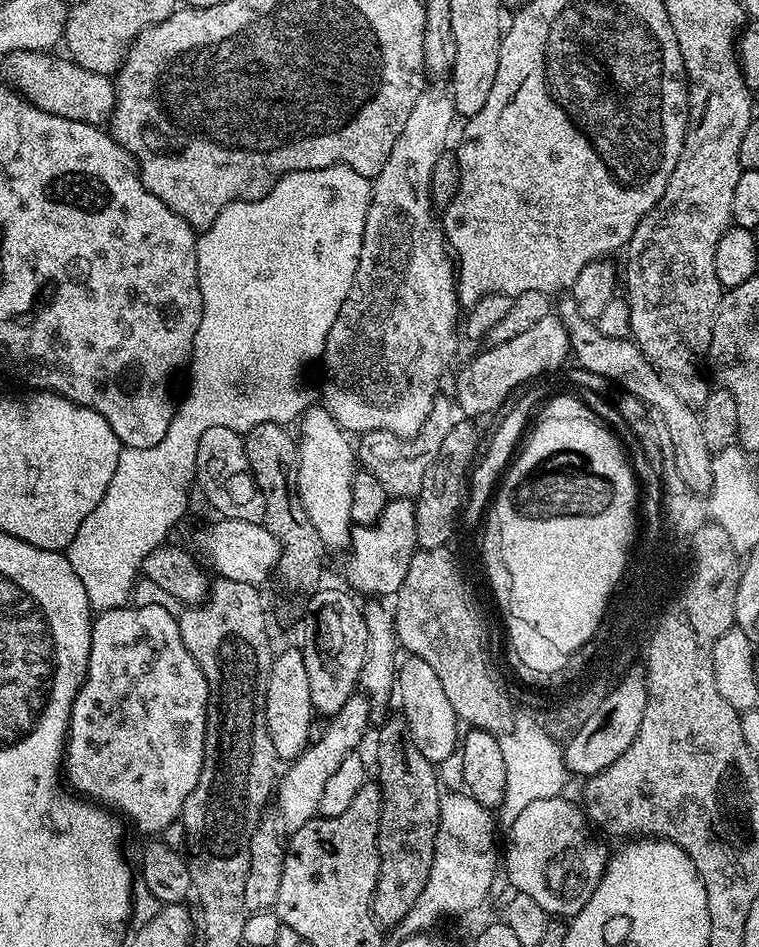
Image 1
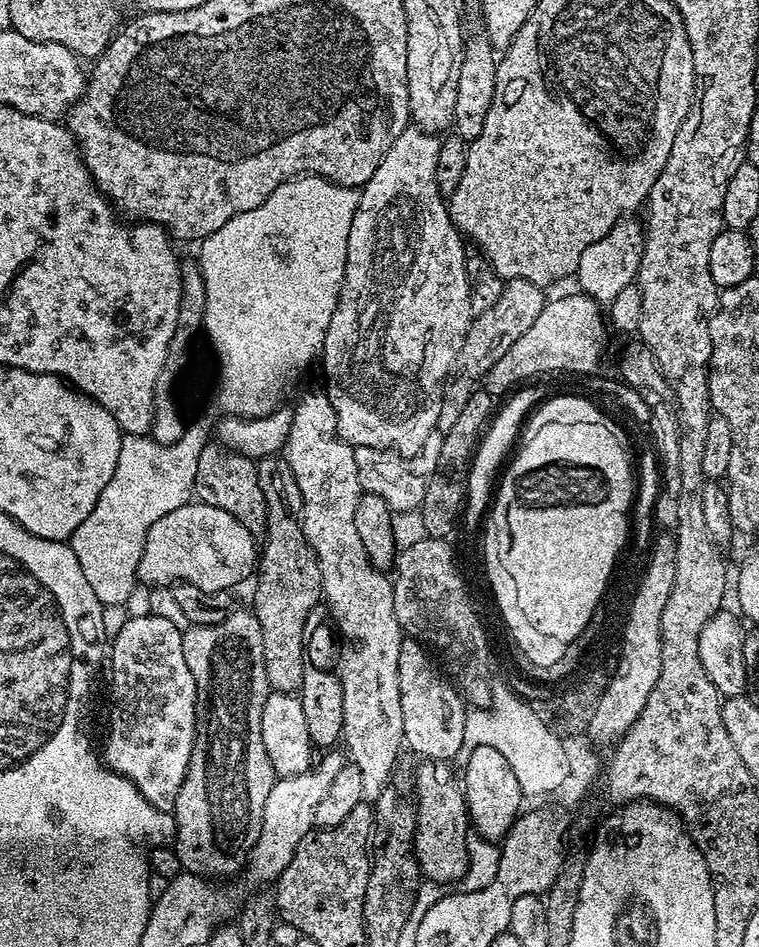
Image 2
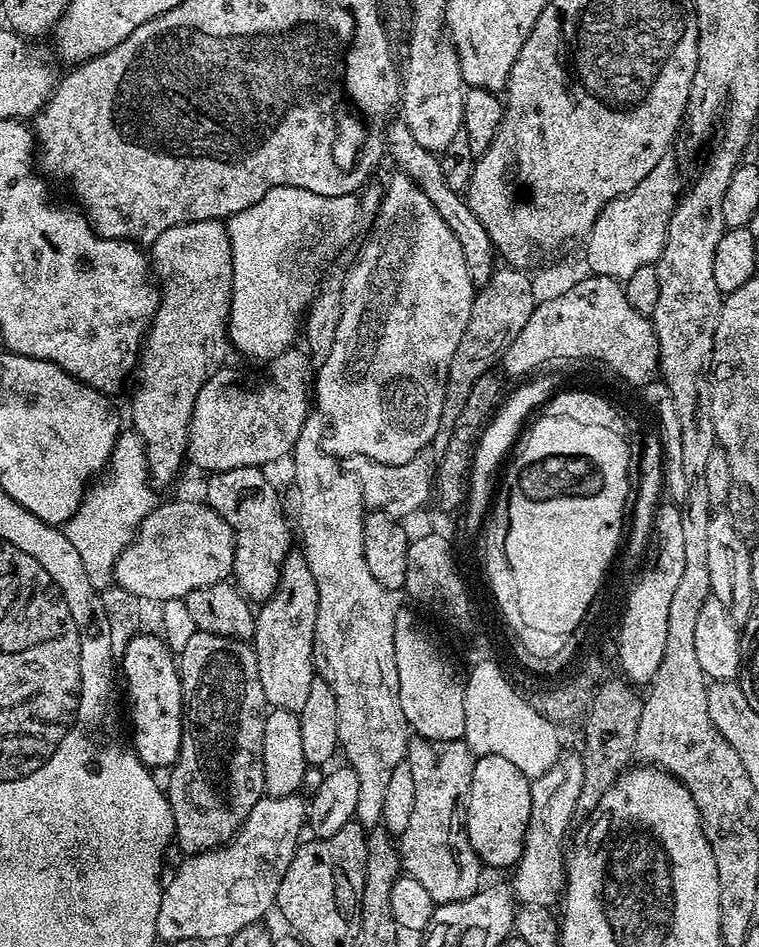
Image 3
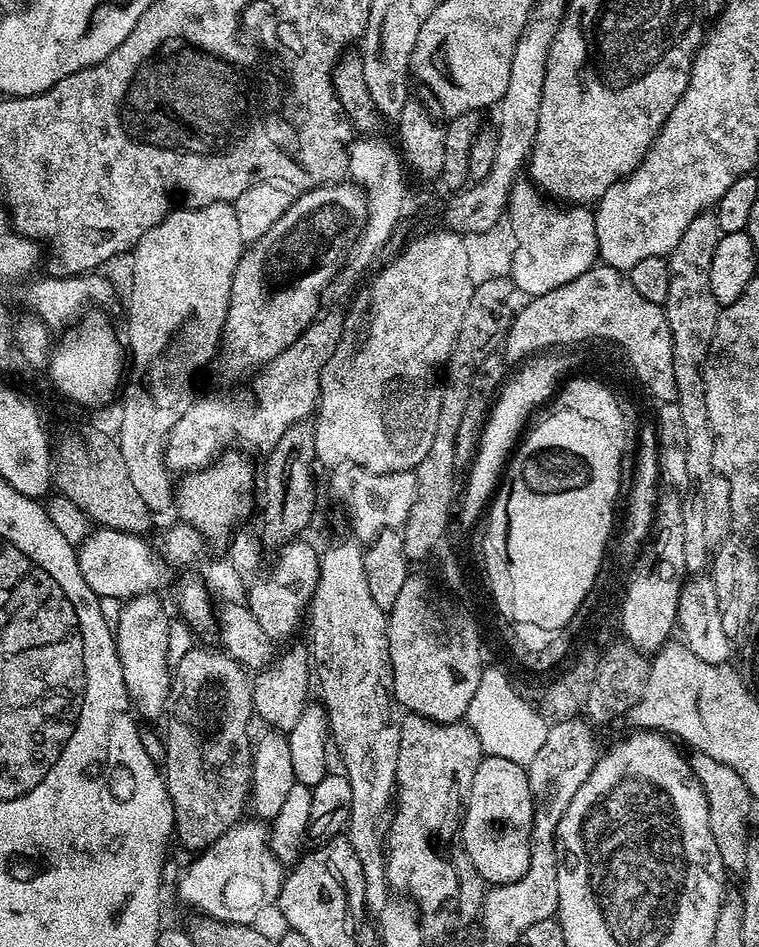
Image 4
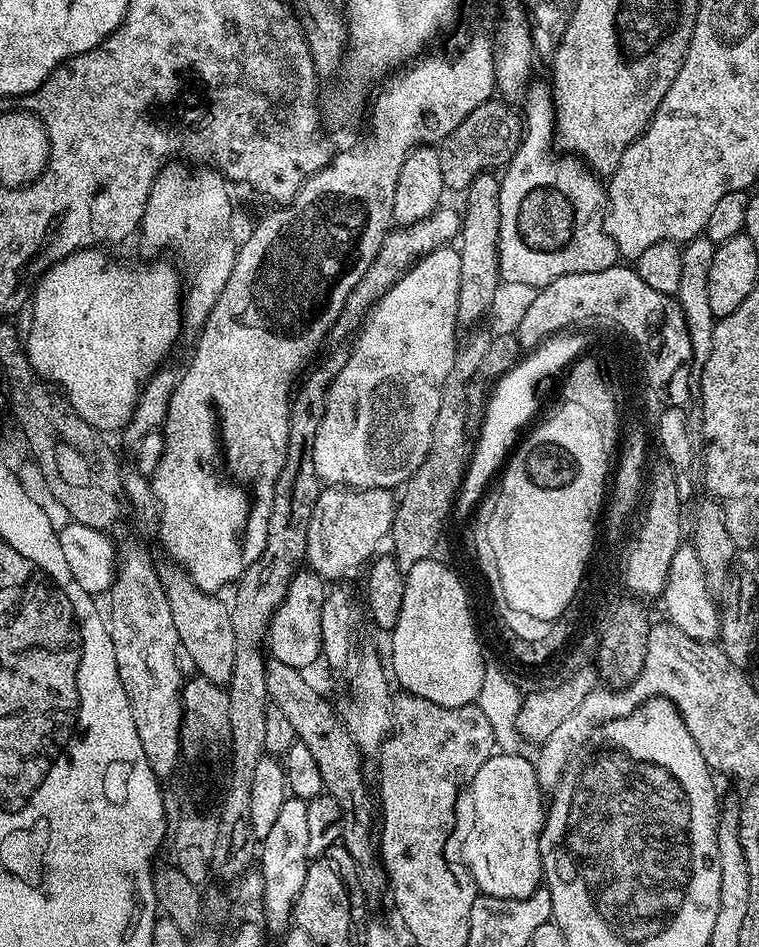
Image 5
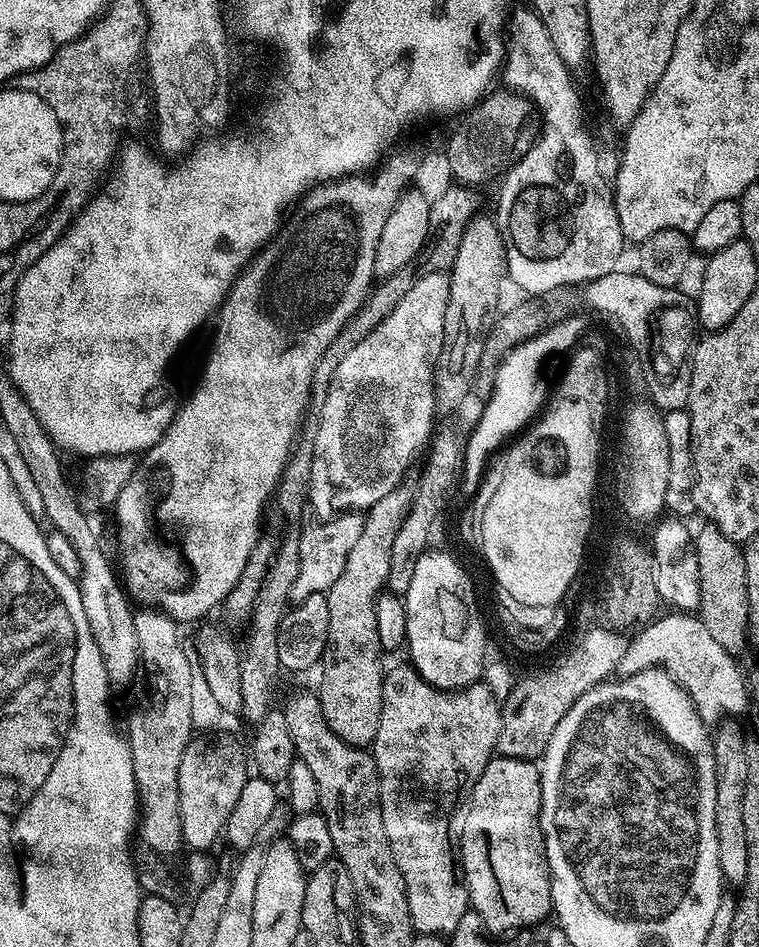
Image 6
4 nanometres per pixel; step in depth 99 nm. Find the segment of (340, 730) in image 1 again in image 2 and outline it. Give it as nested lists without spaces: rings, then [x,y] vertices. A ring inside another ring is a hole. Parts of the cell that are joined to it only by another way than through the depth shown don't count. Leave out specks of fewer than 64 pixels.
[[[328,750],[324,756],[315,761],[312,767],[297,776],[285,776],[277,779],[276,784],[270,790],[266,798],[266,810],[262,810],[262,830],[258,834],[258,842],[254,842],[251,852],[248,853],[248,863],[246,865],[246,876],[256,883],[256,886],[264,886],[269,882],[280,879],[282,870],[290,866],[290,858],[294,858],[294,850],[306,834],[313,831],[316,823],[316,811],[326,798],[326,793],[330,790],[330,785],[334,783],[334,778],[338,775],[338,770],[346,763],[346,756],[343,751]]]

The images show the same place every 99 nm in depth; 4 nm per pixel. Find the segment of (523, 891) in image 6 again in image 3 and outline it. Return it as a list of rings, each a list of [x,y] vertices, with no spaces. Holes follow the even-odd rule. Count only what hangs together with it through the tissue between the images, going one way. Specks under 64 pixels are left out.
[[[481,756],[472,771],[466,801],[466,831],[470,846],[481,865],[515,869],[523,852],[524,835],[530,821],[529,777],[510,758]]]

